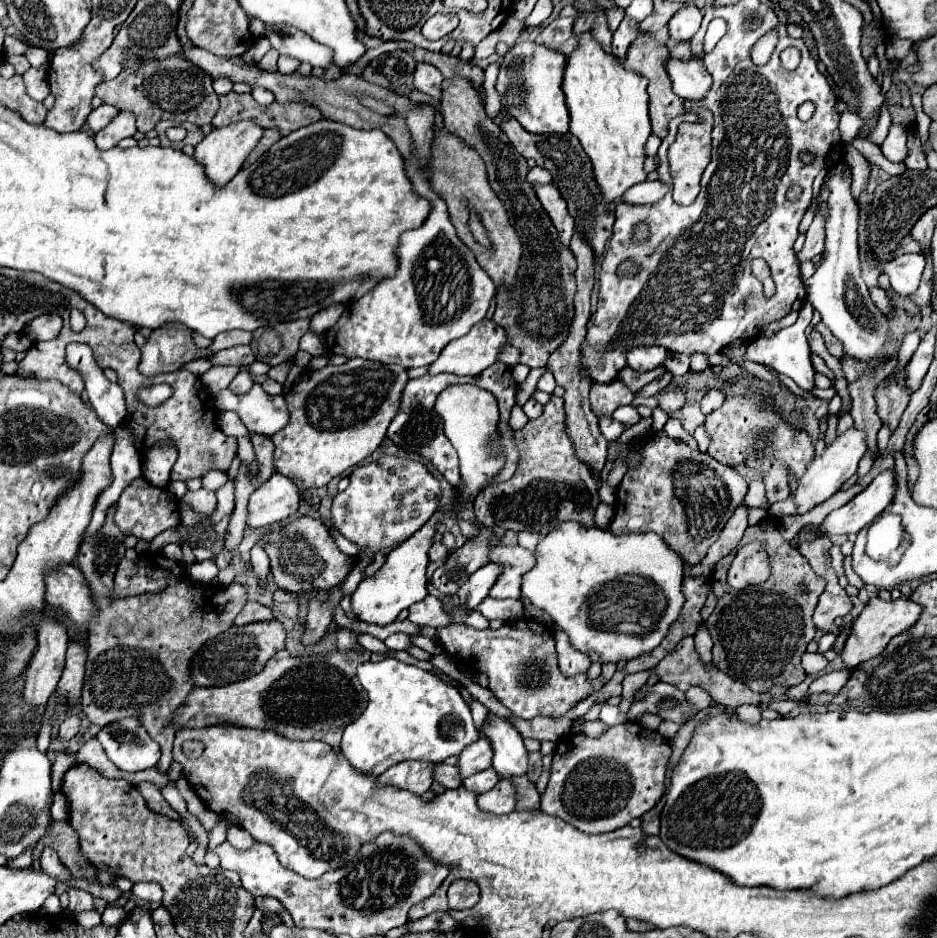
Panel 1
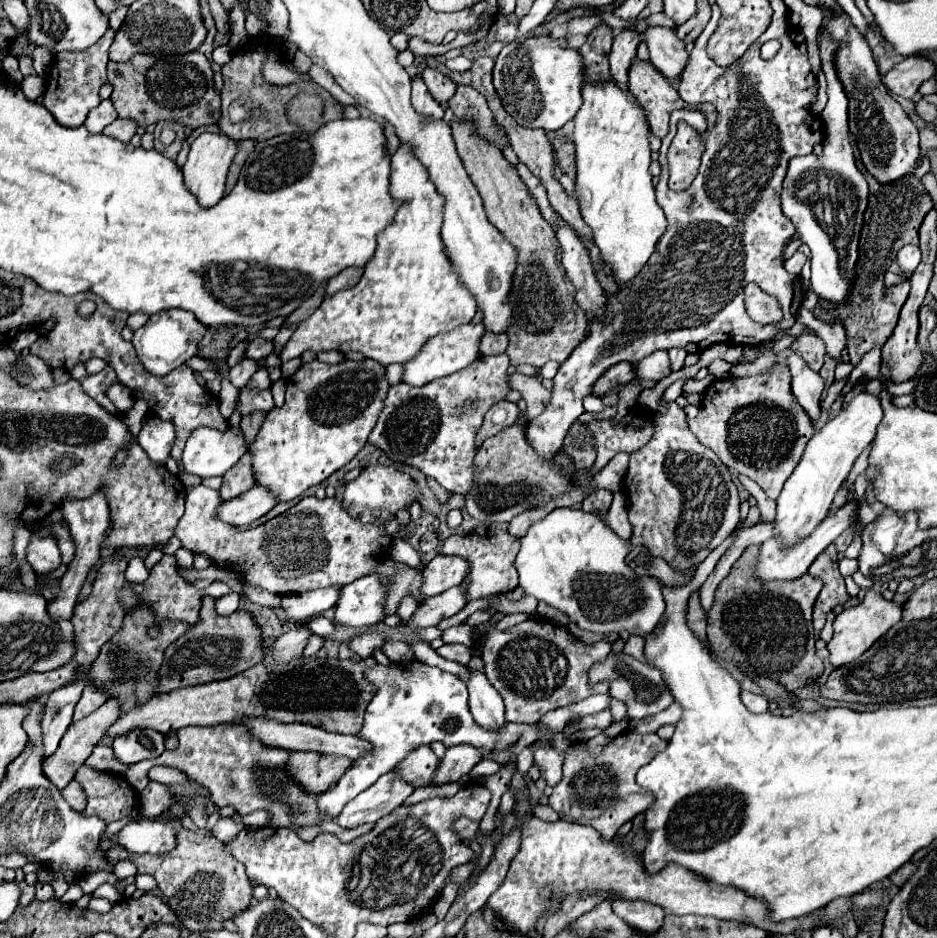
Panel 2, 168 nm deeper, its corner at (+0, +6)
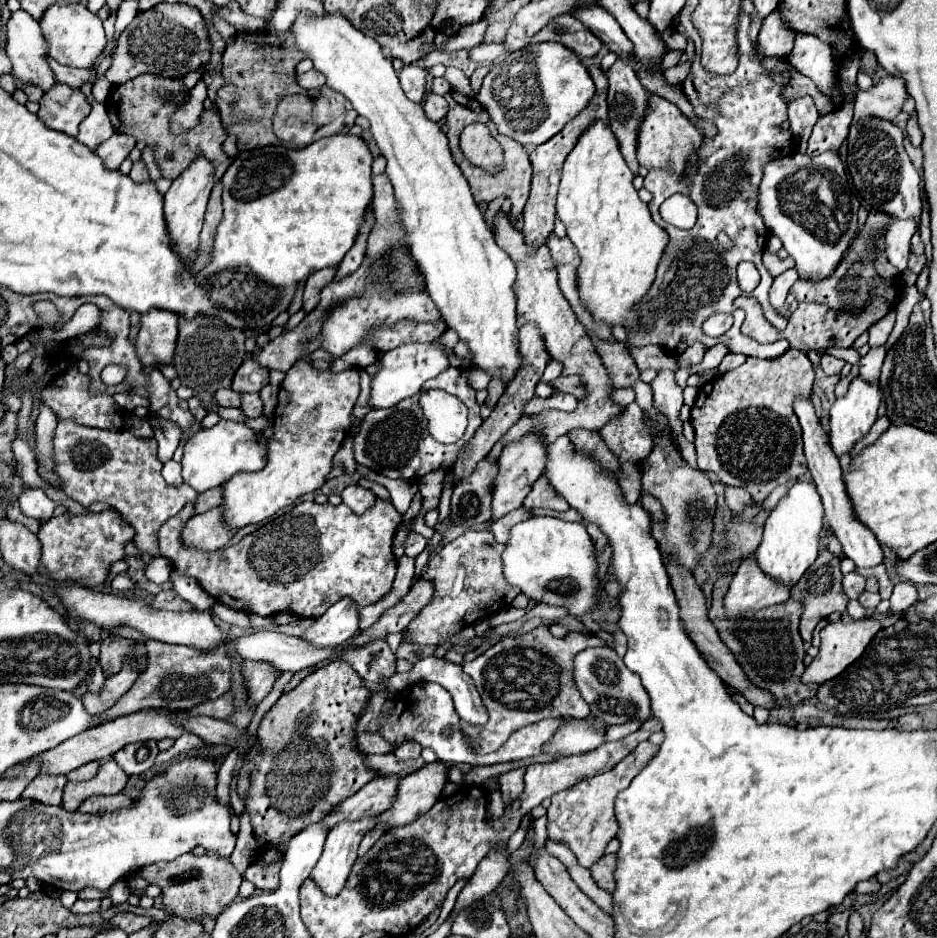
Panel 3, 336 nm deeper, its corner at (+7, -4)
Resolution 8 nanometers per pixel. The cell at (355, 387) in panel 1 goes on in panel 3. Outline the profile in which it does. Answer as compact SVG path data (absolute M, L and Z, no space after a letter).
M298 361L288 373L286 379L280 385L278 393L278 407L274 411L274 439L268 441L268 465L262 471L256 471L252 475L240 473L234 475L228 483L222 487L222 507L224 507L224 523L238 531L250 523L260 523L266 517L274 515L278 509L284 509L292 505L298 497L312 493L320 489L326 481L326 475L330 473L330 461L334 453L340 449L346 433L350 431L350 413L360 393L360 369L344 369L340 373L330 371L318 371L308 361Z

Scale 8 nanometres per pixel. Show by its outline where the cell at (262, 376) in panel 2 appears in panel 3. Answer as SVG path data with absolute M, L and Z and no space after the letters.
M220 389L214 397L220 407L238 407L240 405L240 393L236 393L234 389Z

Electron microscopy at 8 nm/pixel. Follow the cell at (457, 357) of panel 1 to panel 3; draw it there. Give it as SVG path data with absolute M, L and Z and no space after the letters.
M410 343L382 353L378 359L378 373L372 377L370 383L370 399L368 399L370 409L386 409L406 397L416 395L424 385L424 381L440 375L448 367L450 367L448 357L444 349L438 347L436 343Z

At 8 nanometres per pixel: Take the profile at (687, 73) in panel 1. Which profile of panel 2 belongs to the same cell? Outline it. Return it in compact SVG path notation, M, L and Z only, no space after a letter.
M649 27L645 31L645 41L649 45L649 55L651 55L651 63L669 79L669 81L675 81L687 67L687 61L689 61L689 53L685 51L685 43L675 35L673 29L667 29L667 27Z

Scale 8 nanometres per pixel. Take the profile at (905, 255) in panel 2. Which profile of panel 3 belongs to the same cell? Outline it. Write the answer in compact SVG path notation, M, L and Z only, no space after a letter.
M890 219L886 225L884 233L884 243L886 243L886 257L888 261L898 269L904 271L910 255L910 239L916 233L916 223L902 221L902 219Z

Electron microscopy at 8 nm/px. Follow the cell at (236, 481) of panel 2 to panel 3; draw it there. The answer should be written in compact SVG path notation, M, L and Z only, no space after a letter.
M212 489L212 491L204 491L204 495L198 495L196 501L194 501L194 513L204 513L204 511L210 511L214 507L220 505L220 499L222 499L222 489Z

